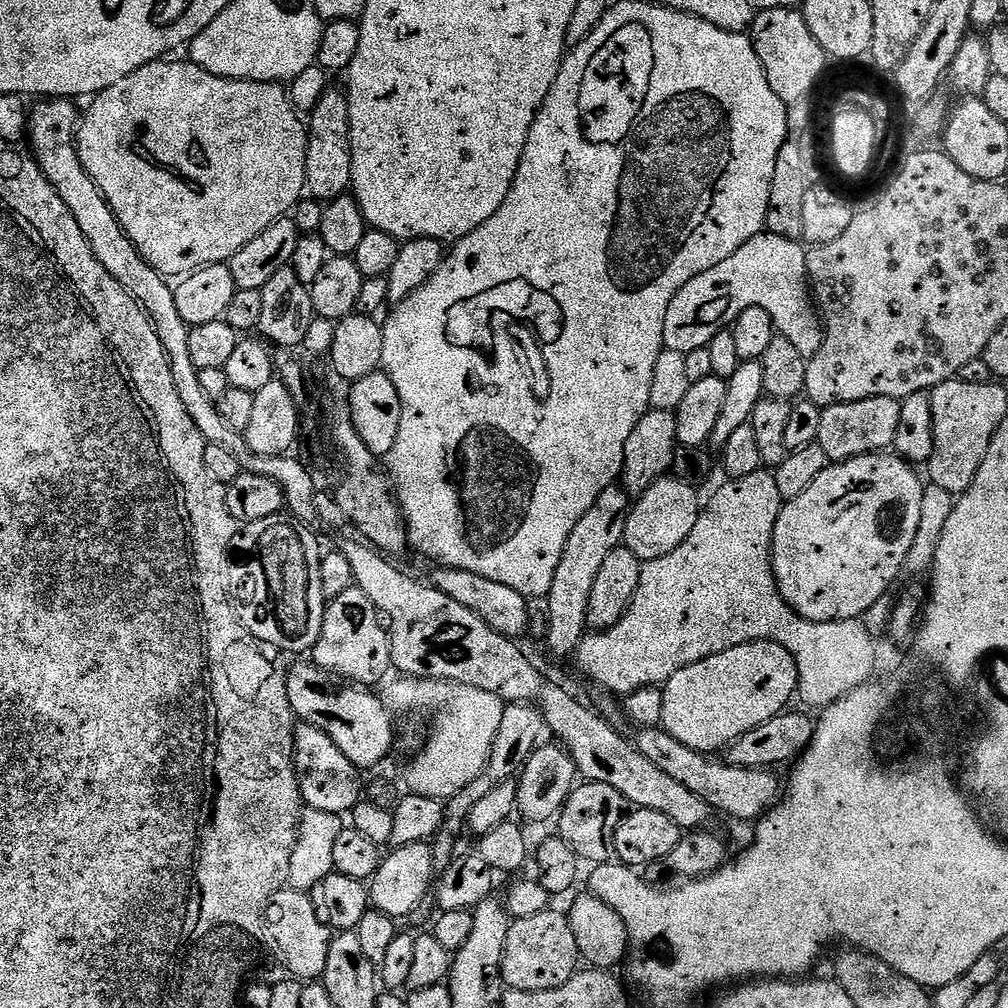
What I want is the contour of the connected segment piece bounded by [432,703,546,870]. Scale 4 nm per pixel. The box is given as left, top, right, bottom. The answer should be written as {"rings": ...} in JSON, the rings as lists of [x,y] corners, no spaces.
{"rings":[[[505,703],[502,722],[498,725],[498,734],[494,734],[494,742],[490,746],[490,758],[486,762],[482,774],[478,774],[478,778],[474,782],[470,782],[470,786],[466,786],[458,795],[447,801],[444,809],[443,827],[436,832],[432,844],[434,866],[438,870],[442,870],[454,859],[454,853],[457,851],[457,849],[455,850],[456,835],[459,834],[460,828],[462,832],[465,827],[470,810],[483,796],[490,794],[490,790],[494,790],[494,786],[513,779],[521,771],[522,762],[532,757],[532,753],[541,743],[540,735],[545,735],[545,732],[544,713],[535,704]]]}

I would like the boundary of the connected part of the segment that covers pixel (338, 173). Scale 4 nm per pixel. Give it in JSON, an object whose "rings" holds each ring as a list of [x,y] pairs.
{"rings":[[[332,88],[316,100],[312,121],[307,121],[308,153],[306,154],[306,192],[313,200],[327,202],[345,195],[352,187],[352,135],[350,106],[343,91]]]}

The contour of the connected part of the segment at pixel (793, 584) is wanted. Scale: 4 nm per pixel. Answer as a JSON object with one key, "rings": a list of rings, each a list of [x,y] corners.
{"rings":[[[873,454],[855,456],[849,460],[829,463],[827,468],[814,478],[814,482],[798,498],[787,501],[780,510],[780,517],[774,526],[772,539],[772,569],[776,575],[776,585],[784,601],[802,618],[812,620],[816,624],[829,624],[835,620],[858,620],[864,617],[866,610],[874,606],[874,602],[885,599],[889,595],[892,583],[904,572],[906,554],[910,554],[910,546],[914,542],[914,533],[918,530],[918,521],[922,515],[922,494],[926,484],[916,477],[917,469],[906,460],[895,454]]]}

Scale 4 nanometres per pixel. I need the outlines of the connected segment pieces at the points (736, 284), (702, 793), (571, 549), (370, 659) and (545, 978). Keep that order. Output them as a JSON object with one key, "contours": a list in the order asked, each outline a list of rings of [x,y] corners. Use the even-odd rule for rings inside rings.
{"contours":[[[[767,230],[746,242],[726,262],[718,262],[714,270],[698,274],[670,302],[664,323],[664,347],[669,352],[686,353],[707,348],[718,333],[731,329],[742,310],[761,308],[774,318],[777,333],[791,342],[810,361],[822,350],[824,325],[814,303],[814,293],[808,279],[808,254],[798,240],[782,238]]],[[[660,726],[642,728],[635,734],[637,735],[634,736],[636,749],[646,758],[650,758],[650,762],[654,762],[658,770],[670,774],[670,778],[682,782],[682,786],[688,787],[693,794],[698,794],[698,798],[702,798],[702,802],[706,802],[709,809],[716,811],[717,808],[718,811],[725,812],[736,820],[755,822],[777,803],[781,795],[781,781],[779,784],[772,777],[771,771],[762,768],[739,768],[723,759],[690,750],[690,746],[682,746],[678,738],[674,738]]],[[[623,487],[608,488],[582,514],[582,518],[570,530],[570,538],[566,538],[566,550],[562,550],[562,562],[558,562],[558,570],[554,570],[554,582],[550,582],[550,590],[546,597],[546,615],[548,618],[548,636],[546,646],[564,660],[575,657],[581,640],[588,628],[588,607],[590,606],[590,590],[594,590],[594,581],[598,578],[598,570],[602,570],[606,558],[615,548],[624,542],[624,531],[628,521],[630,497]]],[[[353,586],[325,607],[322,630],[318,642],[310,649],[310,660],[317,668],[361,686],[376,686],[390,672],[392,645],[388,629],[374,602],[370,602],[360,588]]],[[[549,910],[542,914],[533,914],[531,918],[512,920],[506,934],[506,950],[502,954],[500,963],[500,979],[505,989],[514,992],[541,992],[554,990],[575,976],[581,967],[578,942],[574,942],[574,930],[570,930],[570,922],[563,911]]]]}

